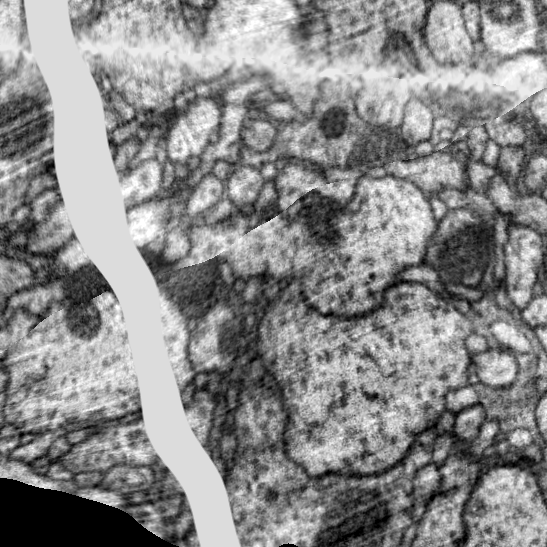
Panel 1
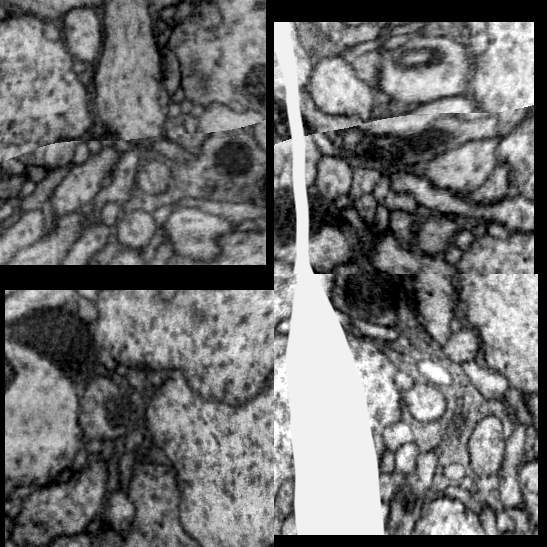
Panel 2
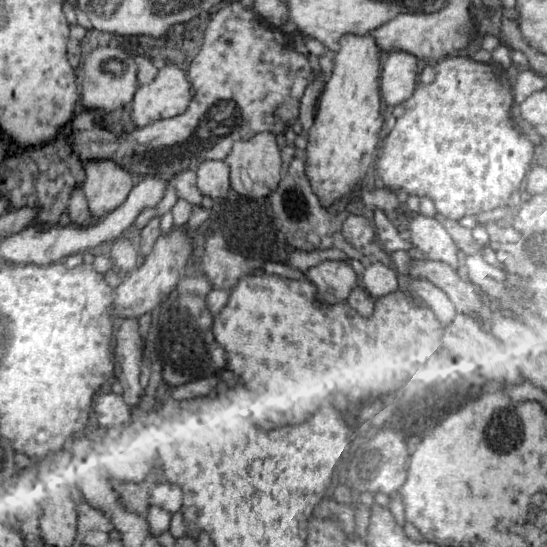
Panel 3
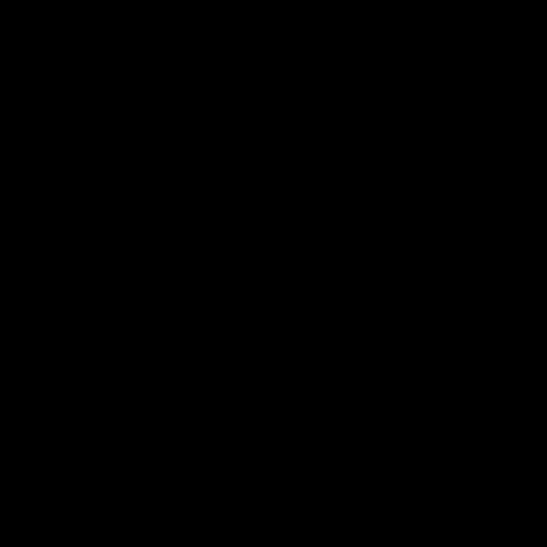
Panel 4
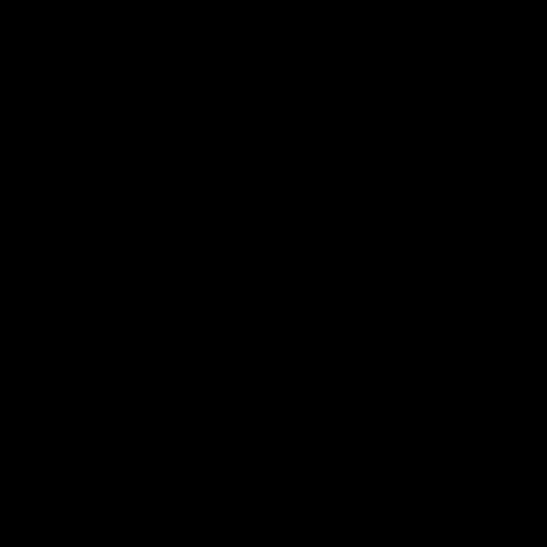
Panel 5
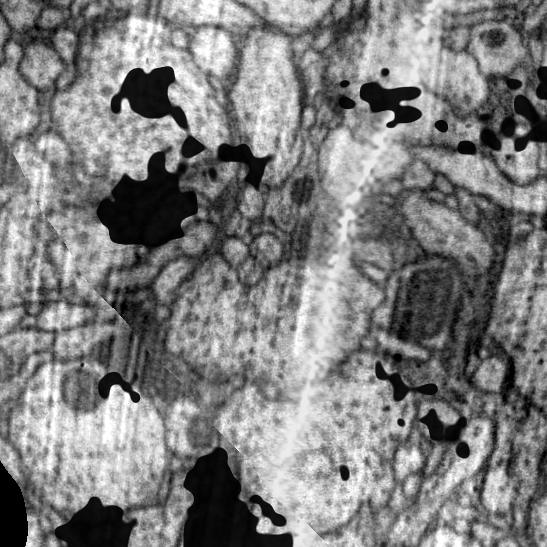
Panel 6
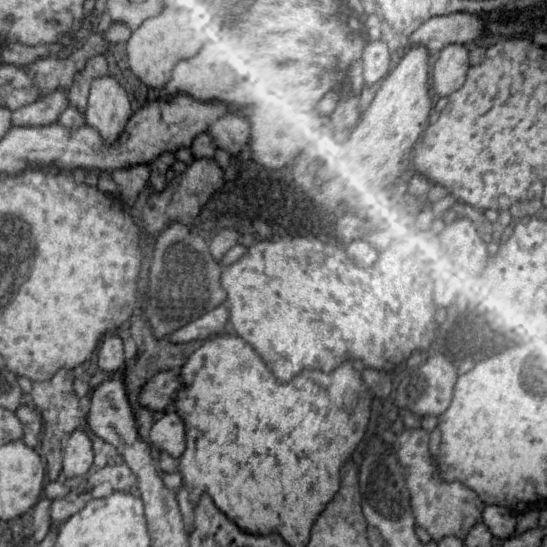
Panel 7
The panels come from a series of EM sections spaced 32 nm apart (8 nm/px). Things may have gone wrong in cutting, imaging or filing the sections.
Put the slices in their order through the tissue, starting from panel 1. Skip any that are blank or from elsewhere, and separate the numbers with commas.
1, 2, 3, 6, 7

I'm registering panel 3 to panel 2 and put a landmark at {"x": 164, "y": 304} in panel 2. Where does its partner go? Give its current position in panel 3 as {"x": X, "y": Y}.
{"x": 373, "y": 327}

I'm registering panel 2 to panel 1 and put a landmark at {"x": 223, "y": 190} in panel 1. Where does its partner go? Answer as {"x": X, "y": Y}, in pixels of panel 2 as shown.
{"x": 112, "y": 233}

